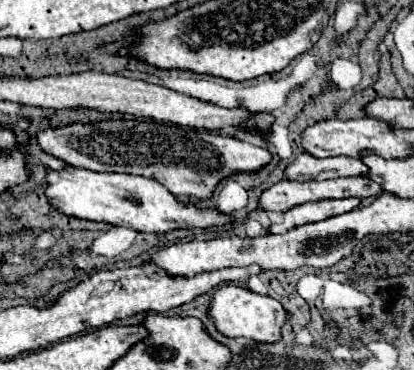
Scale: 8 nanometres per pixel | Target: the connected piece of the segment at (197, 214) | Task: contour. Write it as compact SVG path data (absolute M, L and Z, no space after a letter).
M62 167L56 169L56 175L58 181L46 185L46 197L56 211L68 217L104 221L142 233L168 233L178 227L206 229L230 221L230 217L222 215L216 209L198 209L194 205L182 205L164 185L148 177L128 173L98 173L80 167Z

